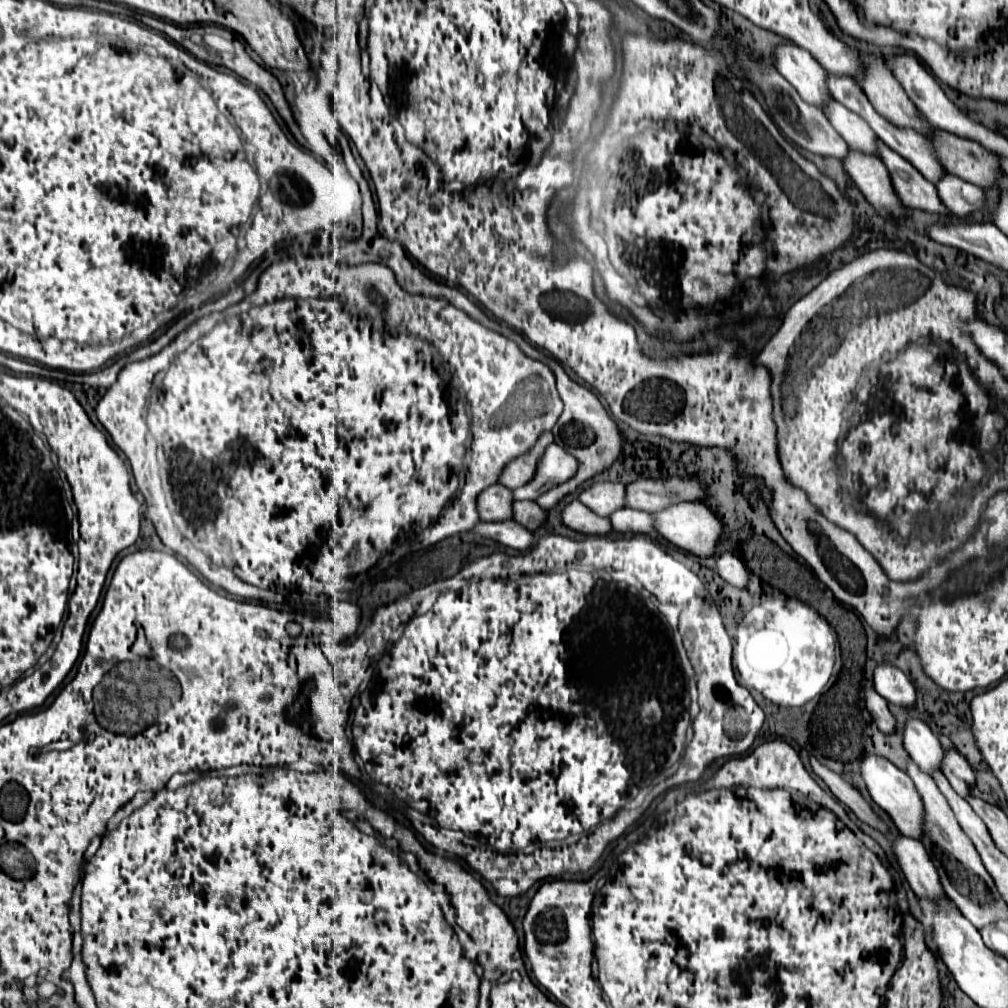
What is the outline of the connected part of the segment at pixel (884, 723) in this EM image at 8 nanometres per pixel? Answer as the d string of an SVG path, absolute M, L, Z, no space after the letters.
M865 688L865 694L863 694L863 700L865 700L865 708L867 712L871 714L871 718L877 722L877 726L883 730L883 732L893 732L895 730L895 718L891 716L889 708L887 708L887 700L881 698L873 688Z

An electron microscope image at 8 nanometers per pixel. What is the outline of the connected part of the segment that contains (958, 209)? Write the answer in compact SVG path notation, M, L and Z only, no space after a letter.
M941 174L935 182L939 200L947 206L947 210L957 218L969 218L971 212L981 210L985 206L985 196L979 186L969 184L953 174Z

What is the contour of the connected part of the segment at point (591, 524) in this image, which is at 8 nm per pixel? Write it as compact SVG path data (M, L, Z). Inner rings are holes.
M577 500L567 502L559 516L561 516L561 522L565 526L569 526L577 532L583 532L583 534L607 534L607 532L613 530L609 526L609 522L605 522L603 516L593 514L587 506L583 506Z

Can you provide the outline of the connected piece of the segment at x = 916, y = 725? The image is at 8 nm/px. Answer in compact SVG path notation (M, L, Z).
M907 718L903 724L903 746L911 758L929 774L929 770L939 768L943 758L943 746L931 728L919 718Z

